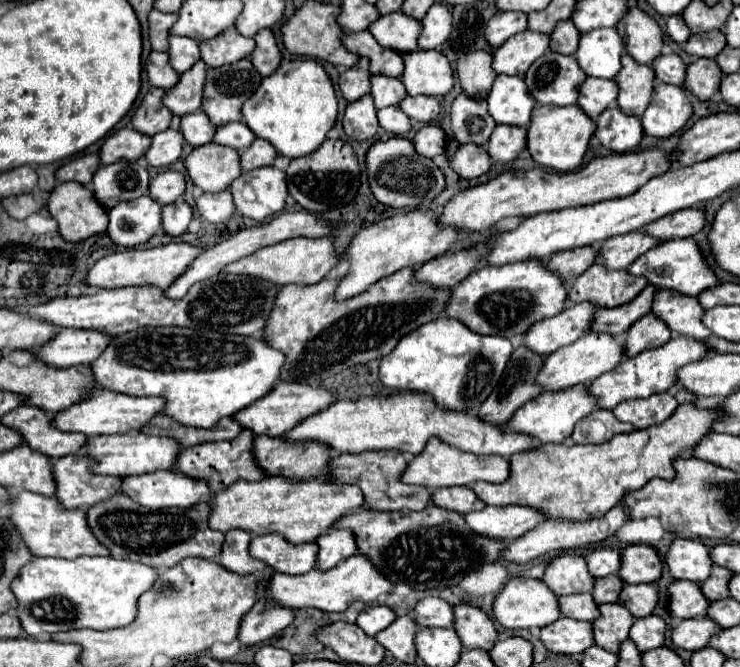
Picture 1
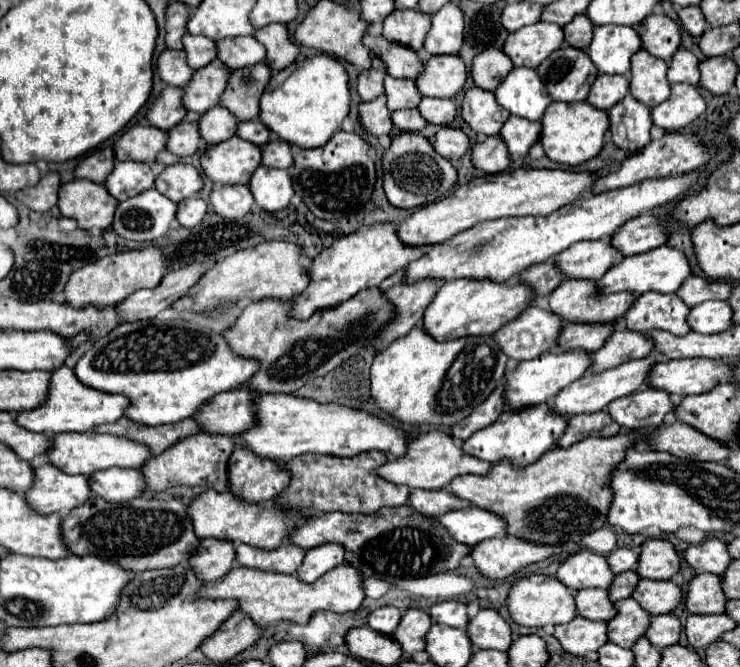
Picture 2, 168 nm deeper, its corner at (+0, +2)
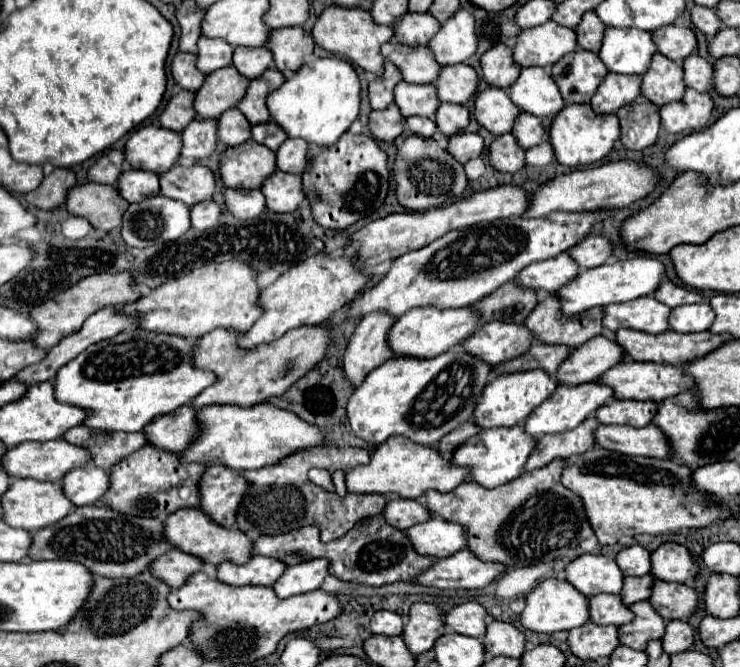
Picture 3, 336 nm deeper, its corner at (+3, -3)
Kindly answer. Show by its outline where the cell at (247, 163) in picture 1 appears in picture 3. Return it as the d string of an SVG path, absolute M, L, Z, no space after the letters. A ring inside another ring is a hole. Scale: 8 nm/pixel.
M288 138L278 150L276 150L276 168L282 172L290 172L300 176L306 168L306 150L308 144L300 138Z

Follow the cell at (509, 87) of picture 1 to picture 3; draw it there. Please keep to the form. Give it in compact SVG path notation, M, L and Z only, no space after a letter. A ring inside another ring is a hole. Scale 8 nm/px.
M522 68L518 80L508 88L510 100L528 114L552 118L564 106L564 100L544 68Z

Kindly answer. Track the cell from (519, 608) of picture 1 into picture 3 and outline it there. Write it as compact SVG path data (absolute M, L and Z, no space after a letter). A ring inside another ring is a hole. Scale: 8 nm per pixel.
M548 578L540 582L530 594L526 594L526 608L520 614L520 622L526 630L532 632L558 632L558 630L572 630L588 622L588 598L580 594L572 584L566 580L556 580Z

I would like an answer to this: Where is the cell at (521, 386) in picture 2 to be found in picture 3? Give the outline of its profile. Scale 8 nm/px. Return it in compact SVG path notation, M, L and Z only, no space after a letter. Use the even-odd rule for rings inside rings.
M522 370L516 374L498 374L490 378L492 382L486 384L482 398L474 412L474 422L482 428L494 428L494 426L516 426L528 418L528 414L538 408L544 400L550 398L550 394L558 388L556 376L546 374L546 370Z

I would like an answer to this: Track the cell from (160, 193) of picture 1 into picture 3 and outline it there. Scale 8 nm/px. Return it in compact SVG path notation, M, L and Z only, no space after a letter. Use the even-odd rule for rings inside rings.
M172 166L160 176L160 194L180 200L186 206L208 200L216 188L214 174L206 166Z

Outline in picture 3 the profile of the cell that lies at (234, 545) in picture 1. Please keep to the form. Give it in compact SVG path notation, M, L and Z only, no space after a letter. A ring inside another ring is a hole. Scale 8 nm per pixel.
M170 550L150 566L150 574L164 580L170 588L180 588L192 574L200 572L202 566L204 562L200 562L196 556L184 554L180 550Z

